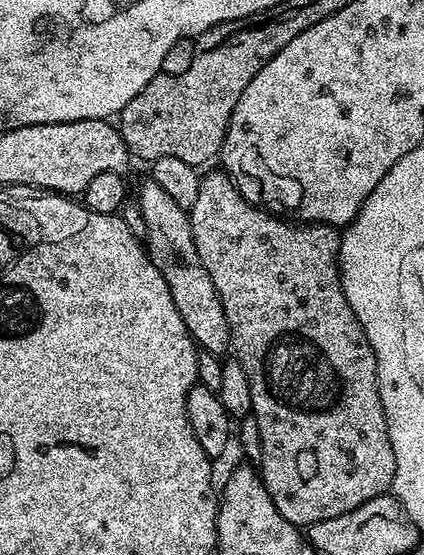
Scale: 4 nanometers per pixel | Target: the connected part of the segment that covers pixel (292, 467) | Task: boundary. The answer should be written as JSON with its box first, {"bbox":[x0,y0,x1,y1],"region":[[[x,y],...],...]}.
{"bbox":[188,169,396,529],"region":[[[223,169],[212,171],[201,178],[198,197],[188,211],[188,220],[194,233],[194,249],[198,249],[198,257],[202,257],[202,265],[206,265],[210,281],[214,281],[214,289],[218,289],[218,297],[222,297],[226,321],[230,321],[231,354],[240,362],[242,369],[246,369],[246,377],[250,381],[251,415],[258,421],[258,433],[262,433],[262,457],[258,460],[258,470],[278,513],[282,513],[286,521],[307,529],[318,521],[342,517],[342,513],[350,513],[366,501],[385,494],[394,481],[396,468],[394,449],[390,445],[390,433],[386,429],[386,413],[382,409],[382,397],[378,391],[376,354],[358,317],[354,317],[354,309],[350,309],[350,301],[346,301],[346,293],[342,291],[340,284],[338,260],[341,232],[335,227],[326,226],[325,223],[296,225],[300,227],[291,227],[290,224],[283,223],[276,213],[242,198],[240,188]]]}

